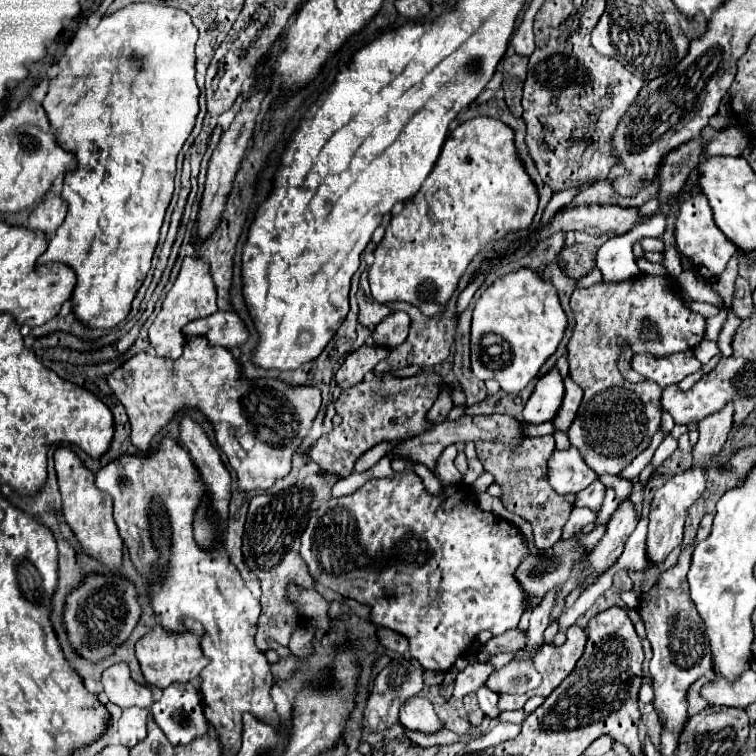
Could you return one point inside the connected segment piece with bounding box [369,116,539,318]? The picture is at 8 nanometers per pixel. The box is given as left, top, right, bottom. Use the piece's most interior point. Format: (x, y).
(478, 192)

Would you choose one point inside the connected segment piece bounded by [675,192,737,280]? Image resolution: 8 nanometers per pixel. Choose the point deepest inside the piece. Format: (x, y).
(697, 237)

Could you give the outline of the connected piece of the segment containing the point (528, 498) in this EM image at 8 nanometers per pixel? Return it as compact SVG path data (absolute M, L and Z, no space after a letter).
M553 436L529 438L529 442L521 446L521 454L509 454L509 450L501 450L501 446L493 446L493 442L477 442L475 448L483 468L491 472L495 482L501 486L505 508L533 524L535 544L543 544L543 548L553 546L553 542L561 538L561 528L567 522L575 502L573 494L569 496L557 494L545 478L549 454L553 454L555 450L555 438Z

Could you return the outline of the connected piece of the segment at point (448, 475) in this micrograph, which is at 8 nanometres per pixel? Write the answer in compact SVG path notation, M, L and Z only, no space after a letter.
M447 446L441 452L441 456L437 458L433 474L441 482L441 486L449 486L449 484L459 484L461 482L461 474L457 472L457 468L453 464L455 456L457 456L457 448L455 446Z

